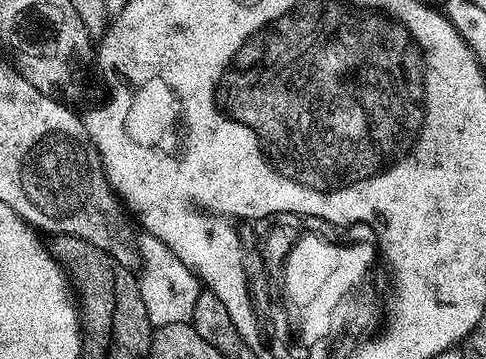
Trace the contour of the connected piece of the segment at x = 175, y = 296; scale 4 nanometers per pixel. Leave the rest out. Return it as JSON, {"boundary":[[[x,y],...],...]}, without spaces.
{"boundary":[[[144,233],[135,240],[134,246],[138,256],[138,278],[142,301],[146,301],[146,317],[150,317],[153,328],[189,322],[202,290],[202,284],[195,273],[178,257],[174,257],[172,250],[158,237]]]}

